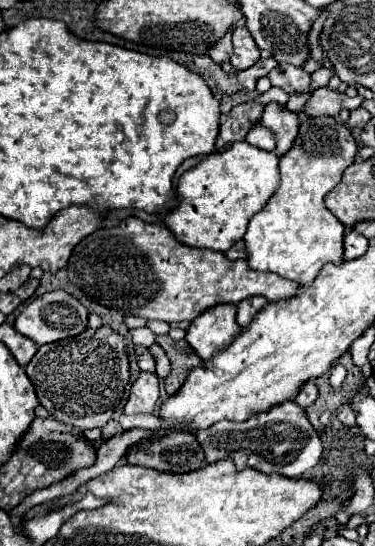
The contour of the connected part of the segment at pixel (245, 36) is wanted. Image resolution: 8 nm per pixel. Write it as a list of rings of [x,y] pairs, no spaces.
[[[235,27],[233,29],[233,55],[231,55],[231,65],[241,71],[249,69],[259,61],[259,47],[251,33],[245,27]]]

